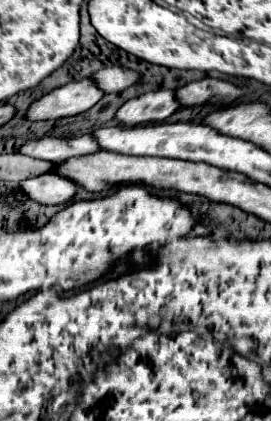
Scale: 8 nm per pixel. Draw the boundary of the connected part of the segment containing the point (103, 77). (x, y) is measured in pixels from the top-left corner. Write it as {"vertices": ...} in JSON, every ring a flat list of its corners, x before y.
{"vertices":[[104,68,92,76,96,84,106,92,122,92,136,84,140,80,140,74,136,70,126,70,126,68]]}

